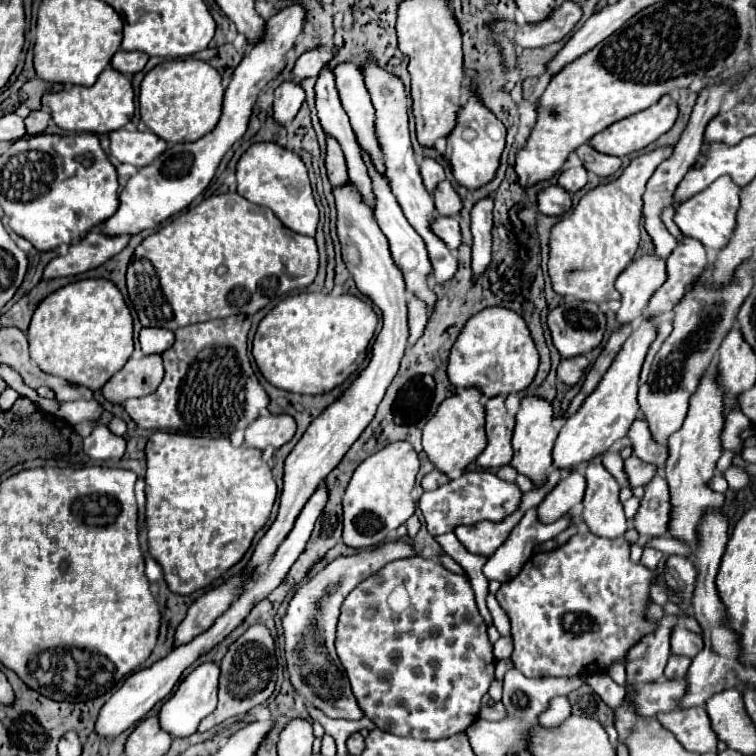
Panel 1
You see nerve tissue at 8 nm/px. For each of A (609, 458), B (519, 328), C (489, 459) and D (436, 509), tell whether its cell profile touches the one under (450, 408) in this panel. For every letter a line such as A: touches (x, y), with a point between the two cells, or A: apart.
A: apart
B: touches (474, 387)
C: touches (482, 450)
D: touches (457, 475)

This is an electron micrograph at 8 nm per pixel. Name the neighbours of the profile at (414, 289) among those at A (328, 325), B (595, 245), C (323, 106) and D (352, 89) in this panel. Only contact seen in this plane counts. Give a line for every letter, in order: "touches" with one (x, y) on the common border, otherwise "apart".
A: apart
B: apart
C: touches (372, 187)
D: touches (377, 173)

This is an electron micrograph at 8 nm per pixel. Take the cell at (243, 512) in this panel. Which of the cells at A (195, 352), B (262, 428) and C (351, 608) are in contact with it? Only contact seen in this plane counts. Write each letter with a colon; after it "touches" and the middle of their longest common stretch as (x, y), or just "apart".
A: touches (191, 435)
B: touches (254, 448)
C: apart

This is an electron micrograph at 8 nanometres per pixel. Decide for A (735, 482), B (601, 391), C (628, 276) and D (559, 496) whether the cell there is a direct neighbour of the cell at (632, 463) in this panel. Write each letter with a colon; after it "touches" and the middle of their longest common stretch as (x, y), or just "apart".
A: apart
B: apart
C: apart
D: apart

